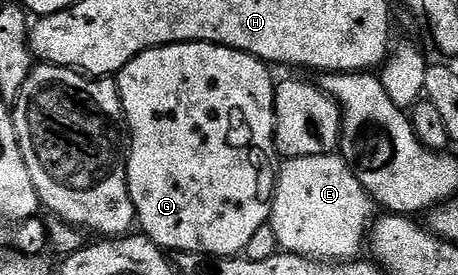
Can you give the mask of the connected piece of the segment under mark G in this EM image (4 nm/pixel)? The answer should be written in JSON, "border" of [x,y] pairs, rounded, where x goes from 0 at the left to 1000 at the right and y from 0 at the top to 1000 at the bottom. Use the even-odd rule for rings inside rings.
{"border":[[[439,156],[325,175],[255,265],[279,469],[273,585],[282,720],[293,742],[299,825],[358,909],[459,931],[450,938],[511,938],[535,920],[559,836],[583,825],[603,665],[596,516],[603,291],[587,258],[550,196]]]}

